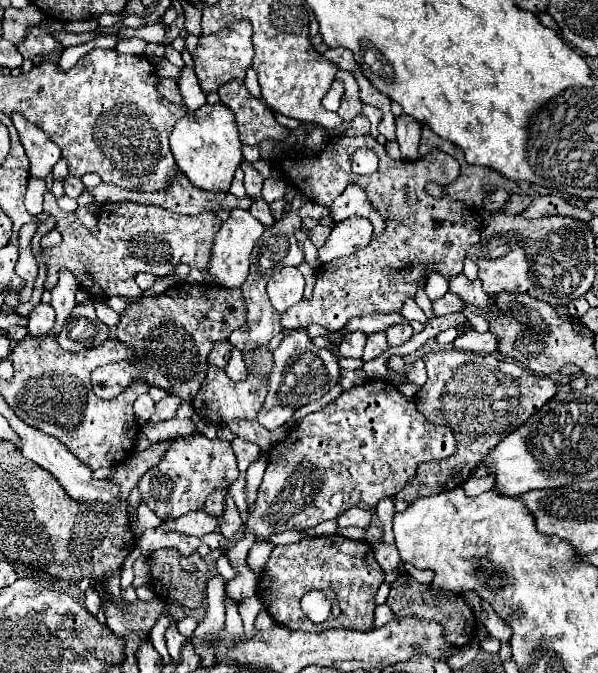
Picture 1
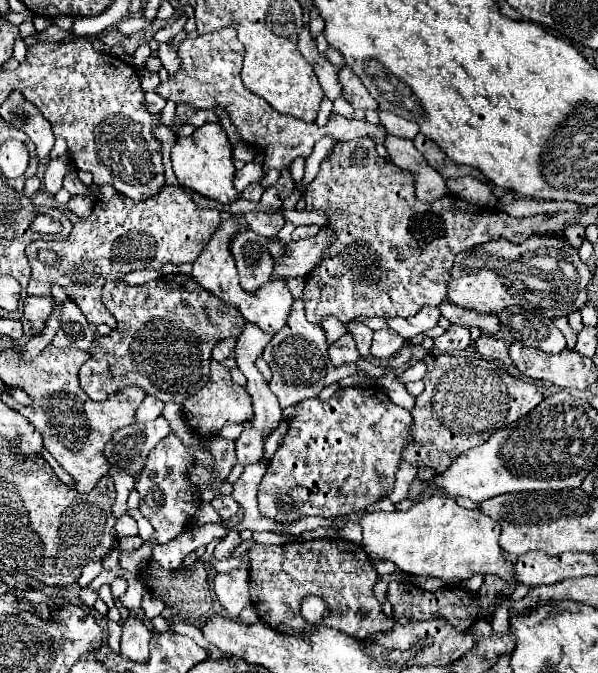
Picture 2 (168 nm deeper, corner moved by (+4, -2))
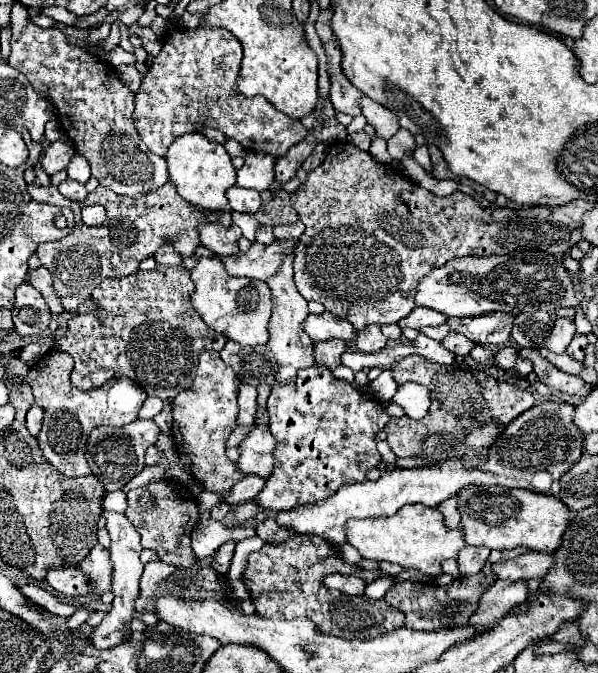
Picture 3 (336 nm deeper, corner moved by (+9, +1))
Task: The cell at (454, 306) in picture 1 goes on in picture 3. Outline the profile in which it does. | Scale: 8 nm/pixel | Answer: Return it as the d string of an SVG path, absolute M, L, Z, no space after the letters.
M490 312L476 318L448 318L448 326L480 346L502 346L510 338L512 318L508 312Z

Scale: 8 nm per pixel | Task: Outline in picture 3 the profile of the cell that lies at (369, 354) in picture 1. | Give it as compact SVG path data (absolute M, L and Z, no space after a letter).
M330 312L310 314L306 318L306 322L304 322L304 330L308 332L308 336L314 342L332 340L332 338L338 338L338 340L348 342L348 340L354 340L356 338L356 328L348 320L336 318Z

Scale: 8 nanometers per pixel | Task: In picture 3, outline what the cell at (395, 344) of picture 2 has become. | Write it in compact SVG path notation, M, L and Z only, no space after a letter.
M366 326L364 330L360 330L356 334L356 340L354 340L354 344L360 352L378 352L386 346L386 342L388 342L388 338L382 334L380 326Z

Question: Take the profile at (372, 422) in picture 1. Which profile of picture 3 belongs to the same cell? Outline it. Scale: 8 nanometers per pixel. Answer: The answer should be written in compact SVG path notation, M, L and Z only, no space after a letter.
M312 366L300 370L294 384L272 386L268 398L270 412L270 432L276 438L274 448L274 470L266 478L264 488L254 498L262 510L282 512L294 510L296 506L314 504L318 500L330 498L340 486L352 482L364 482L366 474L372 468L378 468L382 462L380 452L376 450L376 434L384 430L390 420L390 414L380 406L380 402L360 390L356 390L346 380L338 380L326 366Z

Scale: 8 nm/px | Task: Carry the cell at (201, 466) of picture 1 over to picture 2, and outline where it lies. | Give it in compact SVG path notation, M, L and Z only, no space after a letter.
M175 435L165 437L165 441L159 441L159 445L155 449L151 449L151 453L147 457L147 465L141 471L135 489L141 495L139 511L145 519L151 521L151 525L155 529L149 539L153 545L163 545L163 543L175 539L177 535L181 535L183 529L193 519L197 507L201 505L197 485L193 485L187 479L187 471L193 465L195 465L195 461L191 459L189 451L183 447L183 443Z

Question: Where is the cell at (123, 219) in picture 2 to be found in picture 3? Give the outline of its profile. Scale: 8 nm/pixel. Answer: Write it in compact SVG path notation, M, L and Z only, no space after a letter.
M166 182L162 188L148 192L142 198L118 196L112 190L98 186L88 194L84 204L102 204L108 214L106 222L98 228L86 226L80 216L82 204L76 204L76 228L62 240L46 242L36 248L42 266L52 274L56 294L60 294L62 304L70 314L76 314L78 306L90 298L102 278L124 278L138 272L138 264L154 256L162 244L172 244L182 258L192 256L196 246L200 246L198 226L208 222L204 210L184 202L172 182Z

